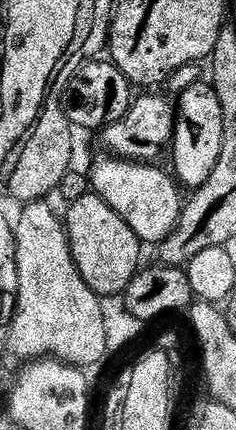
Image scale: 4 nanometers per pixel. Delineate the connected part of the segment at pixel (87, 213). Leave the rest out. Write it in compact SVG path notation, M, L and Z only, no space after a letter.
M95 193L74 201L67 210L68 244L74 265L78 273L82 273L82 281L86 281L86 285L90 285L92 292L98 296L123 296L142 270L142 244L134 229L130 229L130 225L126 225L126 221L122 221L122 217L118 217L118 213L114 213L114 209L110 209L110 205L106 205L106 201L102 201Z

